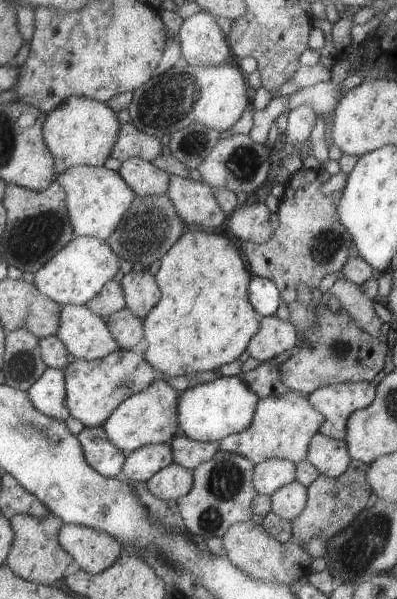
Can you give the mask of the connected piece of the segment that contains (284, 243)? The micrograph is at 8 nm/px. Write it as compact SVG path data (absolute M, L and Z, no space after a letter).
M304 168L294 171L278 199L279 226L272 231L269 240L261 244L239 240L239 249L243 252L251 275L273 281L285 305L295 301L298 283L312 291L325 275L339 274L348 259L347 249L352 238L337 215L337 203L343 191L339 189L330 195L321 192L323 183L329 178L329 173L323 168L318 171Z

